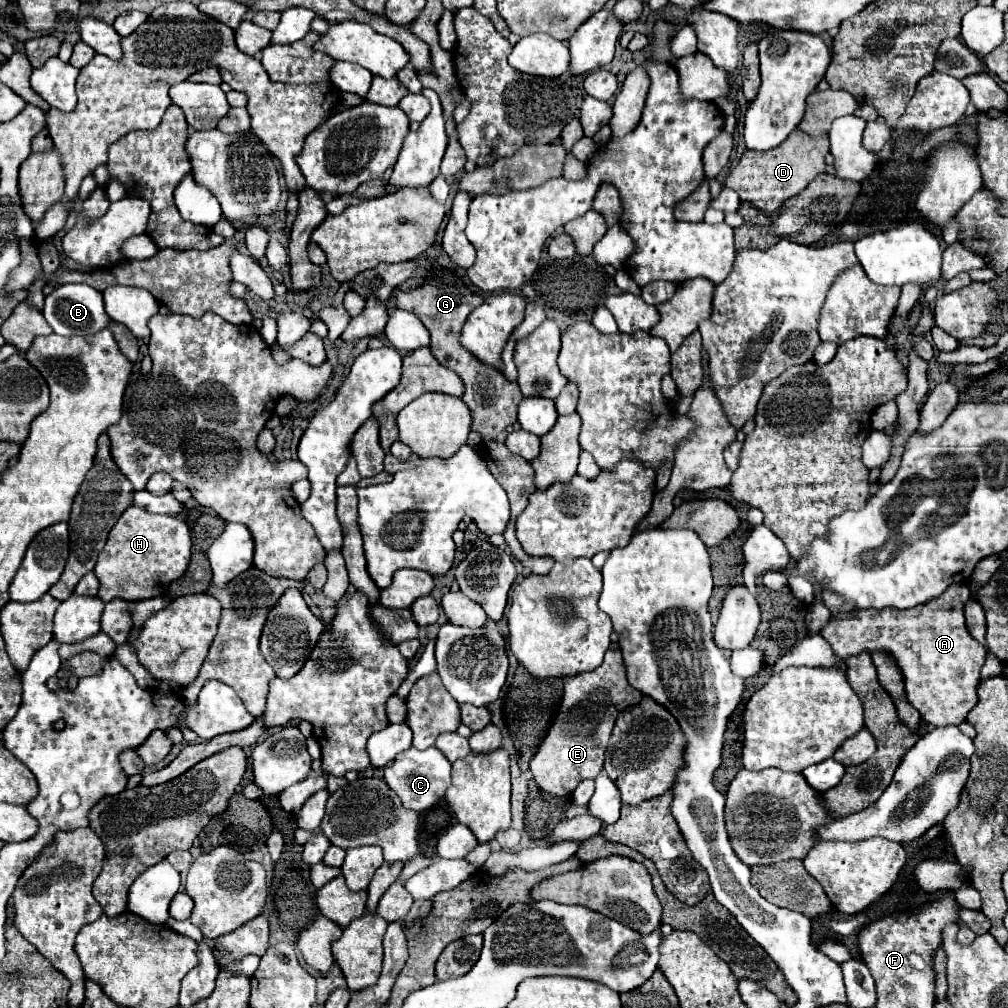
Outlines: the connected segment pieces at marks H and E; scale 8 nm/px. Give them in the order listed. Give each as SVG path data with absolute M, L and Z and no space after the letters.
M128 507L112 527L108 541L98 555L94 573L100 581L98 597L110 601L120 597L124 601L142 601L164 595L168 585L182 577L190 561L190 529L184 521L172 515L154 515L142 507Z
M608 649L604 663L598 669L566 677L560 711L546 739L530 761L530 771L538 787L550 795L564 797L570 795L580 781L596 779L602 771L604 751L608 747L608 737L614 729L618 713L640 703L640 699L642 693L626 679L626 665L620 649Z

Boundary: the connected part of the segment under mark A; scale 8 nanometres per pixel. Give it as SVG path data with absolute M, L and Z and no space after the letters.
M952 585L944 591L944 595L916 605L912 609L864 609L856 613L836 613L820 635L830 643L832 651L840 659L848 659L852 655L860 655L862 651L888 651L894 657L903 673L905 693L908 701L920 711L926 723L936 727L940 725L960 725L966 721L966 715L978 702L977 688L980 683L980 669L984 665L986 649L972 639L964 623L964 603L970 599L968 585Z

